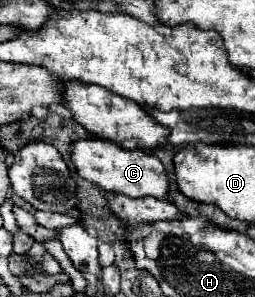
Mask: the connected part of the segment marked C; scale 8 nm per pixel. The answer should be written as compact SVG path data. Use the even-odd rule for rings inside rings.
M82 139L74 143L72 163L78 175L90 183L96 183L108 193L120 193L126 197L156 197L168 199L170 193L170 177L162 165L162 161L144 151L126 151L112 141L104 139Z

